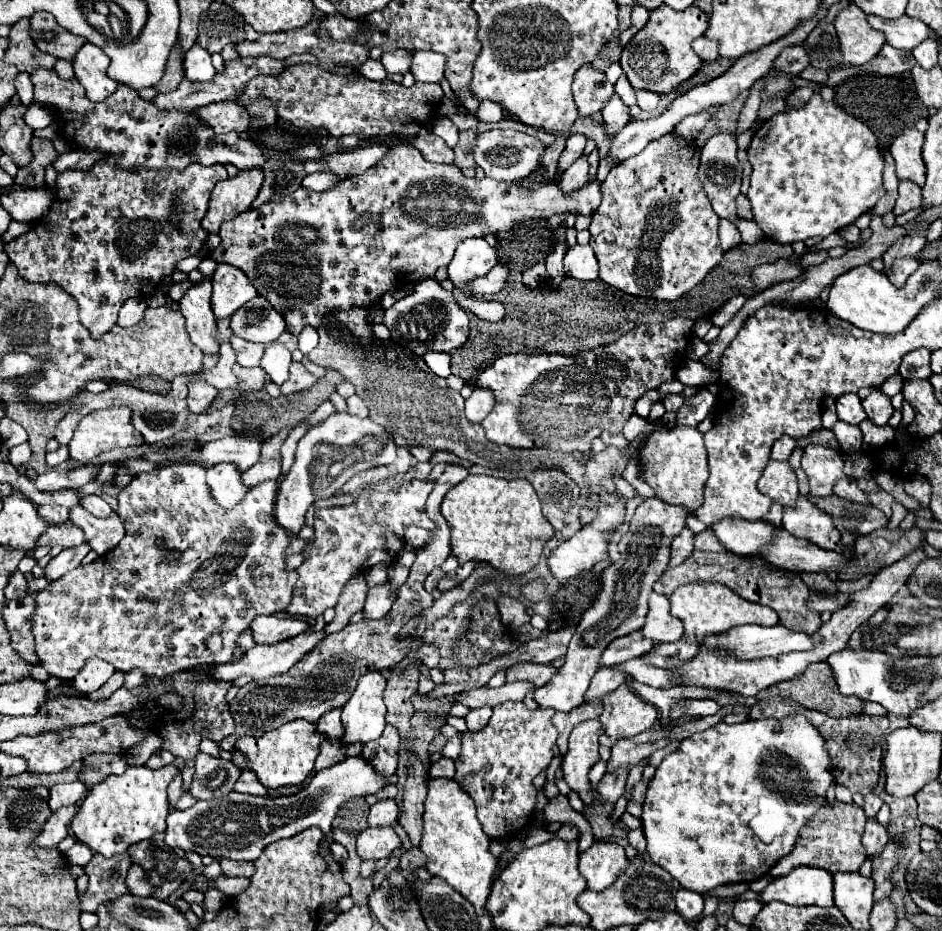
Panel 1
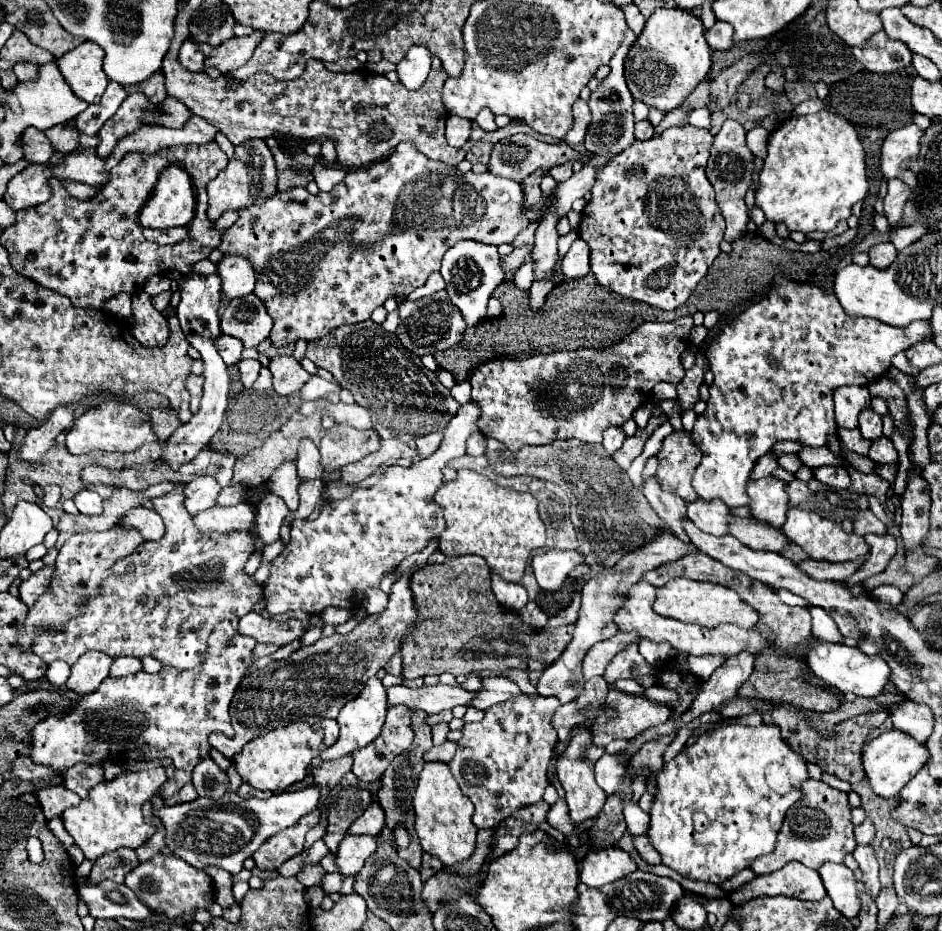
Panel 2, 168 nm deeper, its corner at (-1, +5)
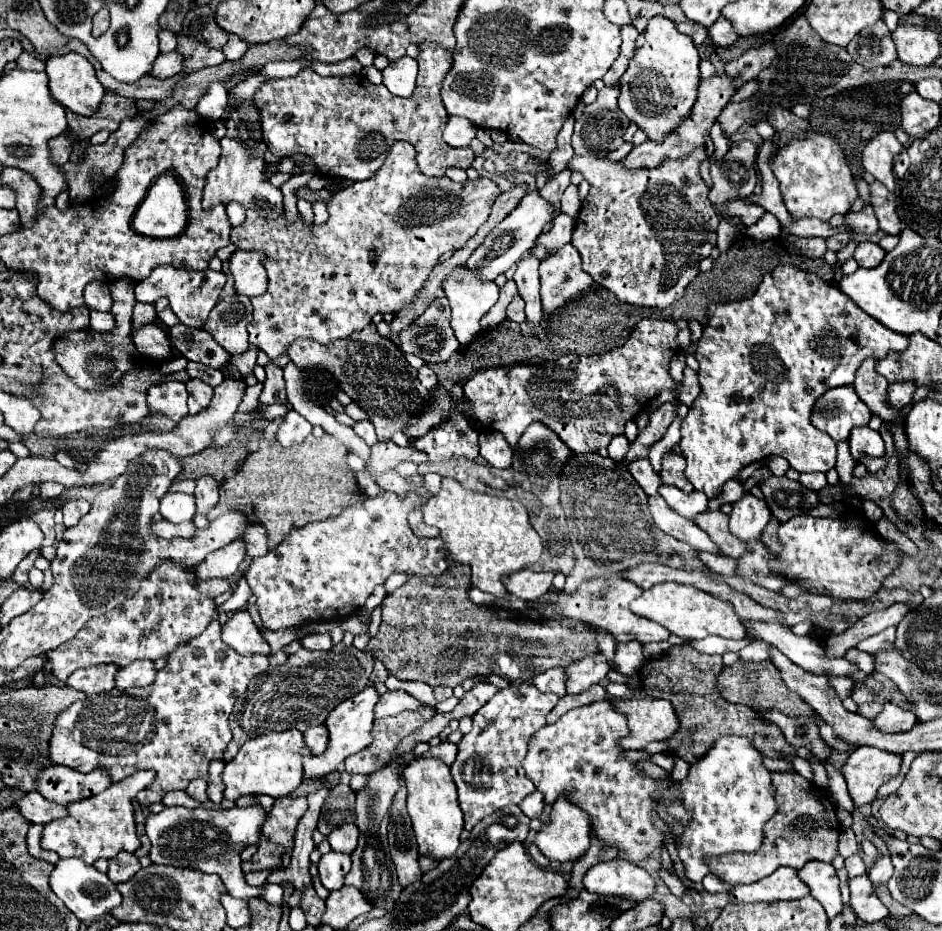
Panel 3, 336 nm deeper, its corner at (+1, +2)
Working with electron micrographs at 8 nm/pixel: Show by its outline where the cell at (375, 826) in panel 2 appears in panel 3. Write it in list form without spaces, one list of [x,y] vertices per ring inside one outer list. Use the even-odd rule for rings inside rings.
[[[346,823],[328,835],[328,843],[332,845],[332,849],[342,853],[352,853],[358,847],[358,839],[360,839],[360,829],[356,823]]]

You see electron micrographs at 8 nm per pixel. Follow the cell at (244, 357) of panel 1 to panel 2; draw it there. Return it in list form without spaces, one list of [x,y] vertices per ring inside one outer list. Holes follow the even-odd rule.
[[[222,334],[220,338],[216,338],[214,346],[216,346],[216,350],[220,352],[222,360],[226,362],[226,366],[236,364],[236,362],[240,360],[242,350],[244,350],[244,346],[240,346],[240,342],[238,342],[236,338],[232,338],[232,336],[224,336],[224,334]]]

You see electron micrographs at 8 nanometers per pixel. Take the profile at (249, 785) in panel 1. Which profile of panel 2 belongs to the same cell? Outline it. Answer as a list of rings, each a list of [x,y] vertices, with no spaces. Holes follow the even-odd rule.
[[[242,784],[238,790],[240,798],[270,798],[272,792],[262,792],[262,790],[252,790],[248,784]]]

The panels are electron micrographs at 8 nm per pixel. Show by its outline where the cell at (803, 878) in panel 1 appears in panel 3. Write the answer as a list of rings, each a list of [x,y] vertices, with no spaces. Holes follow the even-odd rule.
[[[778,867],[772,875],[750,883],[740,885],[730,891],[732,903],[756,903],[756,901],[780,901],[780,899],[800,899],[810,895],[810,889],[802,885],[796,869]]]

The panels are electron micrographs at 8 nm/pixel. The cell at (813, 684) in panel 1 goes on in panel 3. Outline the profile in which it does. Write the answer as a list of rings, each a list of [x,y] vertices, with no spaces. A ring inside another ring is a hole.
[[[736,661],[734,665],[724,667],[722,673],[720,673],[720,677],[718,677],[718,689],[720,689],[720,695],[726,701],[744,703],[744,705],[752,707],[754,711],[780,709],[782,713],[786,713],[790,717],[814,715],[814,709],[804,699],[800,699],[796,693],[788,691],[788,687],[784,685],[784,681],[780,679],[778,669],[770,661],[762,661],[762,663],[742,663],[742,661]]]

